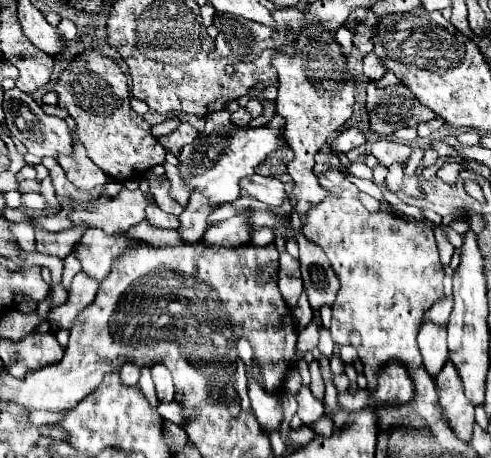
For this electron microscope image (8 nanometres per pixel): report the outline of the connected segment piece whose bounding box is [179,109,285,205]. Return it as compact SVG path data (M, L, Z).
M229 111L211 113L207 119L207 135L205 145L185 145L179 155L181 177L193 187L201 187L203 193L211 199L213 205L223 201L233 201L233 193L239 193L239 181L251 173L255 173L257 165L261 165L267 157L271 157L283 145L285 133L285 117L273 115L273 119L261 127L237 127Z

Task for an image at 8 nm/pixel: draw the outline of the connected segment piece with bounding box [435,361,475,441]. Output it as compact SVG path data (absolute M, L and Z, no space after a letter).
M447 361L435 379L439 387L439 401L447 421L461 439L471 441L475 425L475 405L465 397L463 381L457 373L457 367L451 361Z

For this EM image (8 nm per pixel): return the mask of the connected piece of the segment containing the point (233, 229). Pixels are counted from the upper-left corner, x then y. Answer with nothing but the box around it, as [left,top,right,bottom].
[201,213,251,247]

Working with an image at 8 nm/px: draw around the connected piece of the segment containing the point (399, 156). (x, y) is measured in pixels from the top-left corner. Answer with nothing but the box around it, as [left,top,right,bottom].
[371,139,411,167]

